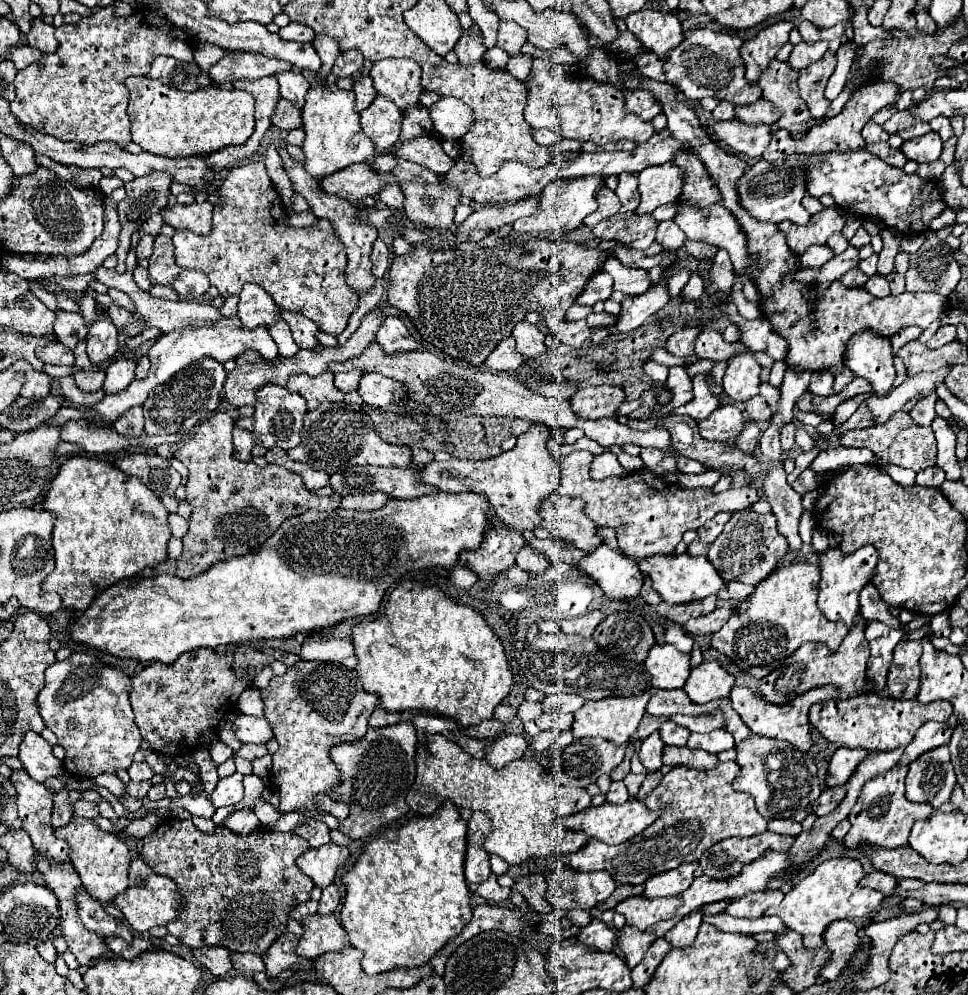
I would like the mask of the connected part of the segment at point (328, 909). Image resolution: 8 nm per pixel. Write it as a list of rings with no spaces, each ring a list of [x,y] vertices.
[[[335,883],[325,887],[323,895],[321,895],[321,901],[319,901],[319,911],[317,913],[319,915],[333,913],[337,909],[337,905],[339,905],[339,899],[341,899],[341,895],[339,895],[339,887]]]

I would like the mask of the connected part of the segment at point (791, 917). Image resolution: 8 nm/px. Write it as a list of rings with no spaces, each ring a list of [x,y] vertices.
[[[849,857],[827,859],[811,875],[807,875],[803,881],[793,885],[793,889],[785,893],[783,903],[779,907],[769,907],[765,915],[777,915],[787,929],[803,935],[805,949],[817,951],[825,947],[823,933],[831,921],[837,921],[837,919],[853,921],[857,917],[865,917],[885,899],[881,893],[875,893],[873,889],[859,887],[861,875],[863,875],[863,869],[857,859],[849,859]]]

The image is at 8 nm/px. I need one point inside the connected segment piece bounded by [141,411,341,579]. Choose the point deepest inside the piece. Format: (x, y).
(237, 506)

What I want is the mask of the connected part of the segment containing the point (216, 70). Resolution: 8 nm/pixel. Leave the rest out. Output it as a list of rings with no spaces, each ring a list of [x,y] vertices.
[[[225,51],[225,55],[209,69],[209,75],[215,83],[223,83],[237,79],[261,79],[291,69],[291,63],[277,57],[267,57],[251,51]]]

